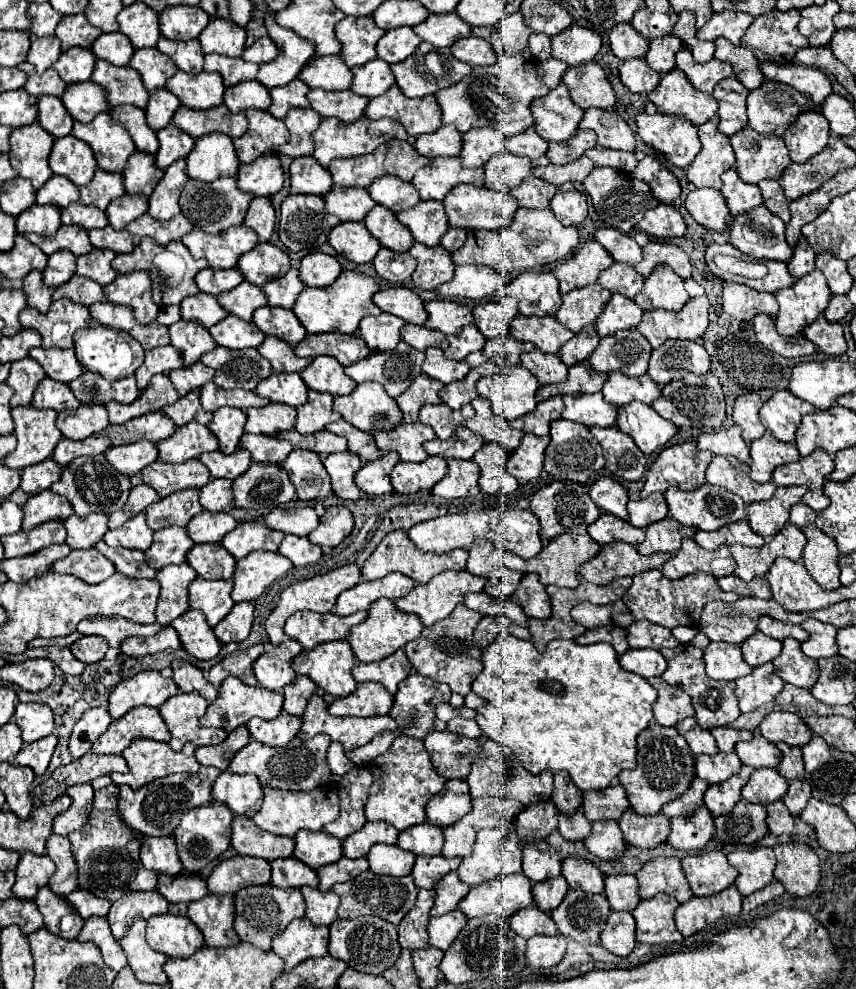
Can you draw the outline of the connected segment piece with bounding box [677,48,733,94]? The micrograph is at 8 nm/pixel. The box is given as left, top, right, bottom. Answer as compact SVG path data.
M681 48L677 52L677 66L687 74L687 78L691 80L691 84L707 94L713 94L713 88L717 82L721 82L723 78L729 78L733 74L733 68L727 62L721 62L717 58L699 64L693 60L691 52L687 48Z

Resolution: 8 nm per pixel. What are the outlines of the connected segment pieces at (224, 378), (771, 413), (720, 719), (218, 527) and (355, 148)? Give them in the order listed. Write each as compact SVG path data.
M215 346L201 356L201 362L215 370L213 382L221 388L255 390L257 384L273 372L271 364L257 352L257 348L231 350Z
M789 390L775 392L759 410L761 424L781 442L795 442L795 430L801 418L815 408L805 400L797 398Z
M679 644L677 648L665 648L661 652L667 660L667 670L661 674L661 678L677 688L683 688L685 694L691 696L693 708L695 708L695 720L701 728L711 730L715 726L729 726L741 712L735 696L735 682L717 682L705 674L705 662L701 660L703 652L695 648L693 644Z
M203 510L195 518L191 518L191 522L187 524L187 534L197 544L201 544L201 542L221 542L223 536L227 532L231 532L235 526L237 524L235 524L231 514L227 514L227 512L213 514L213 512Z
M323 118L323 122L319 124L319 128L313 132L313 144L315 144L315 152L313 158L321 164L321 166L329 166L329 162L333 158L349 158L349 156L361 156L361 154L369 154L373 152L379 144L393 140L393 138L407 138L409 134L403 130L401 124L397 124L395 120L383 118L383 120L369 120L369 118L359 118L353 124L341 124L341 120L337 118Z

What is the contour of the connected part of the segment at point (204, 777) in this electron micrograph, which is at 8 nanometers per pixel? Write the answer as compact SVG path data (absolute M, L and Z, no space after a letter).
M201 766L199 774L169 774L165 778L157 778L141 786L139 790L121 786L119 810L131 828L145 832L149 836L169 836L177 828L181 814L187 810L187 802L189 808L211 802L211 786L219 774L221 770L215 766Z

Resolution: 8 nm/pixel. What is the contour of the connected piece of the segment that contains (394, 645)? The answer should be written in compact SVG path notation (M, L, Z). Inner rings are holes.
M379 598L377 602L371 604L367 620L351 628L347 642L351 644L359 662L377 662L377 660L391 656L397 648L403 648L407 642L411 642L415 636L419 636L421 630L423 630L423 624L417 616L397 610L389 598Z

